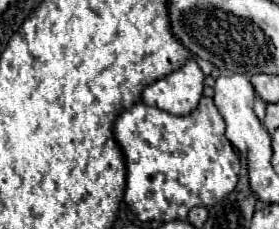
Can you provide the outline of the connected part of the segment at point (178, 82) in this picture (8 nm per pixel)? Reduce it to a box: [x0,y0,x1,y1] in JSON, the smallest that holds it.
[143,59,203,115]

